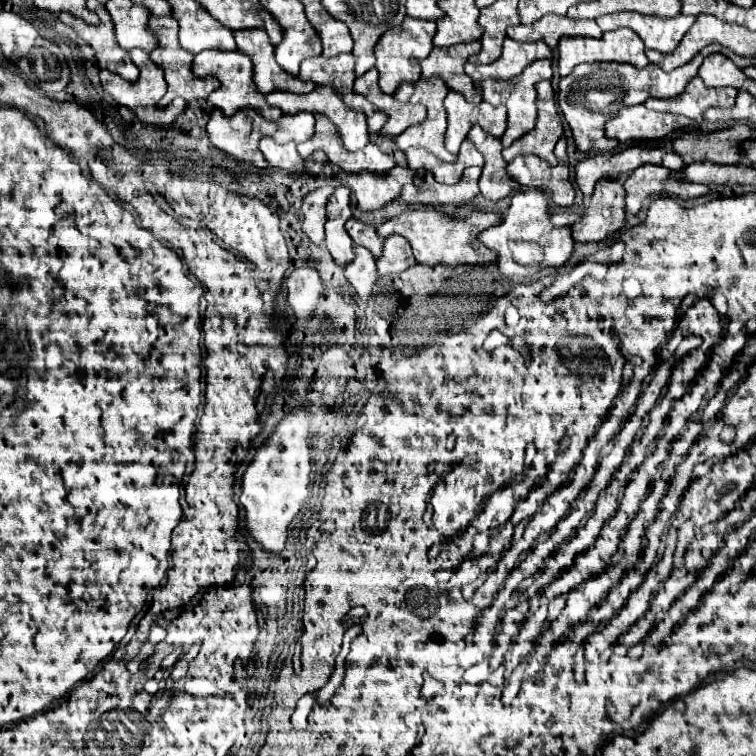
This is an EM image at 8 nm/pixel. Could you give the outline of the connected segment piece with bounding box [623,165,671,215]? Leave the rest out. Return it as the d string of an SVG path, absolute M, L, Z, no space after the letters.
M641 165L639 169L635 169L623 183L625 213L635 215L643 207L643 201L661 189L661 183L667 179L669 173L669 169L659 165Z

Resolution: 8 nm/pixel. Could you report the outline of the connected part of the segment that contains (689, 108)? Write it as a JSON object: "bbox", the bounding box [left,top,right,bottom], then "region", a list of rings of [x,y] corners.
{"bbox":[645,77,737,123],"region":[[[693,77],[685,91],[673,99],[647,99],[645,107],[655,111],[667,111],[677,115],[687,115],[689,119],[701,123],[703,113],[709,107],[733,107],[737,91],[733,87],[705,87],[699,77]]]}

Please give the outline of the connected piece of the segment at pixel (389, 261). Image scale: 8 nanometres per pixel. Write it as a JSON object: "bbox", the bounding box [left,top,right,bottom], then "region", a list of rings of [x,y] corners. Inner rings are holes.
{"bbox":[377,235,415,275],"region":[[[389,235],[383,243],[383,255],[377,259],[379,275],[395,275],[415,265],[411,245],[401,235]]]}

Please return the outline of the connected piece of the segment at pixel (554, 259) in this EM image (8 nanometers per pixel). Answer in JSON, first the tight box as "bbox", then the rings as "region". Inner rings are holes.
{"bbox":[477,191,573,277],"region":[[[521,191],[511,197],[509,209],[497,225],[487,227],[477,239],[497,253],[495,267],[503,277],[533,277],[547,267],[561,267],[573,253],[573,239],[569,227],[553,227],[547,215],[547,199],[541,191]]]}

